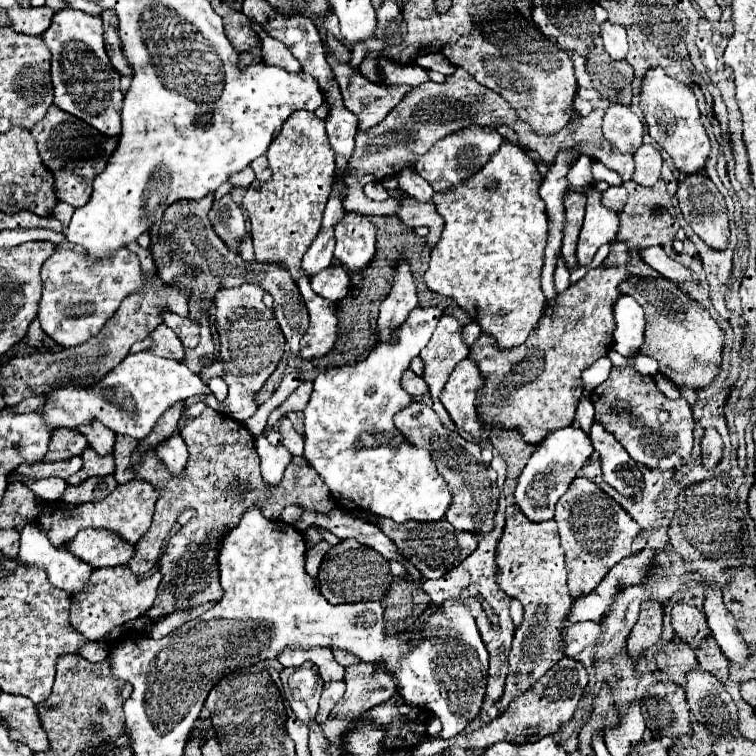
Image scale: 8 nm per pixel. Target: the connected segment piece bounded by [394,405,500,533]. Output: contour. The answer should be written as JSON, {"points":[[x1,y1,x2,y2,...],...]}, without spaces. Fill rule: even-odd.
{"points":[[410,405,408,409,402,409,394,415,394,425,406,437,406,441,410,441,410,445,430,451,440,477,448,483,452,491,452,501,450,509,446,509,446,519,456,529,464,529,470,533,488,533,494,527,492,519,498,507,500,491,494,485,496,473,488,469,480,457,480,447,460,437,458,431,446,429,440,423,438,415,426,405]]}

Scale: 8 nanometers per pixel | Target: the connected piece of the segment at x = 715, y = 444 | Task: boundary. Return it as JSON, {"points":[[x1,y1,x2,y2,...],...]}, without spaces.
{"points":[[706,429,702,437,702,465,706,469,714,469,724,457,724,443,716,429]]}

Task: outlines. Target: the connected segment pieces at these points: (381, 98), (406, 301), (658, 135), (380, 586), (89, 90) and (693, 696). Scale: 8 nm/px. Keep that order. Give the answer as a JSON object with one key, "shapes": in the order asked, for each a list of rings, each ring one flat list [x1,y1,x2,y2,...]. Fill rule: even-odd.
{"shapes":[[[328,57,328,63,340,85,344,107,358,117,358,131,366,131,378,125,388,115,388,111,394,105,398,105,398,101,412,89,412,87,394,89,394,87,374,85,366,81,360,75,360,71,350,67,348,63,336,61,332,57]],[[400,263,394,277,392,291,380,305,380,317,378,317,380,341,392,343,396,331,402,327,402,323,406,323,406,317,414,307,418,307,416,285,410,267,406,263]],[[652,69,642,79,640,93,640,109,644,113,644,121,648,125,650,137,672,157,676,169,682,175,702,173,706,161,710,157,710,139,700,119,698,103,690,87,668,77,662,69]],[[344,539,324,555,318,571,318,583,322,595,334,605,358,603,358,601,380,601,392,583,390,563,380,553,358,543,356,539]],[[60,9,54,13,52,25,42,33,42,39,52,53,50,75,54,85,54,105,90,123,102,135,114,137,120,135,120,75,104,51,102,33,100,15,88,15,78,9]],[[690,671,684,691,690,713,698,723,706,725,714,737,722,737,724,733,732,733,732,737,740,735,738,709,716,677,704,671]]]}

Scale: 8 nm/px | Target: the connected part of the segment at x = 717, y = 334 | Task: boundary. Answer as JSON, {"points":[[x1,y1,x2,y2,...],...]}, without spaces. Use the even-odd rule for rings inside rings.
{"points":[[632,275,620,285,620,291,634,297,642,305,646,313,646,339,640,353,654,357,660,363,662,375,678,387,690,387,694,391,700,391,718,379,726,335,706,307,690,299,664,277,652,279]]}

